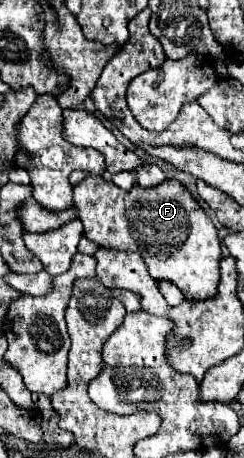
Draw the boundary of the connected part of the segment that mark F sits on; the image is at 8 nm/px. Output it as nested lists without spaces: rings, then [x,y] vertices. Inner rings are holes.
[[[94,176],[94,178],[85,178],[82,183],[74,186],[73,202],[78,208],[78,216],[84,224],[84,234],[88,240],[94,240],[102,248],[140,252],[152,278],[174,282],[188,300],[206,300],[206,298],[216,296],[218,264],[222,258],[220,248],[218,248],[218,232],[212,220],[208,218],[208,214],[200,208],[200,204],[192,198],[192,194],[178,180],[164,180],[162,184],[154,188],[142,188],[134,184],[130,192],[124,192],[112,181],[106,181],[101,176]]]

